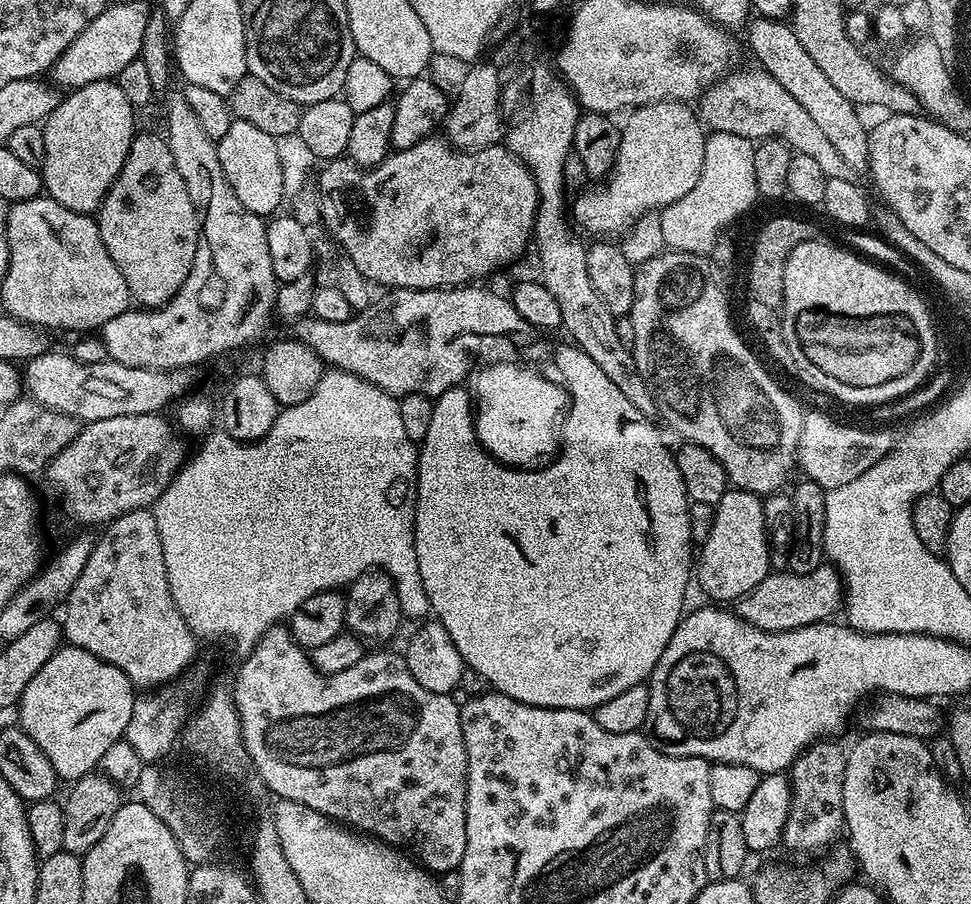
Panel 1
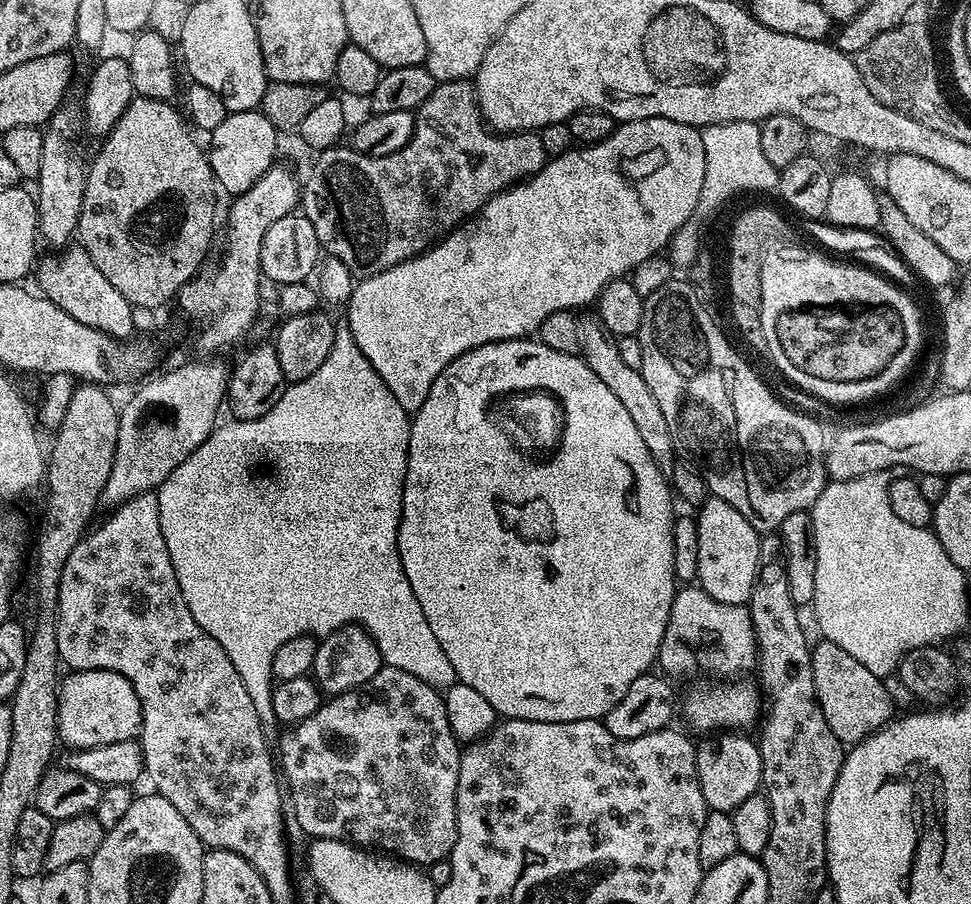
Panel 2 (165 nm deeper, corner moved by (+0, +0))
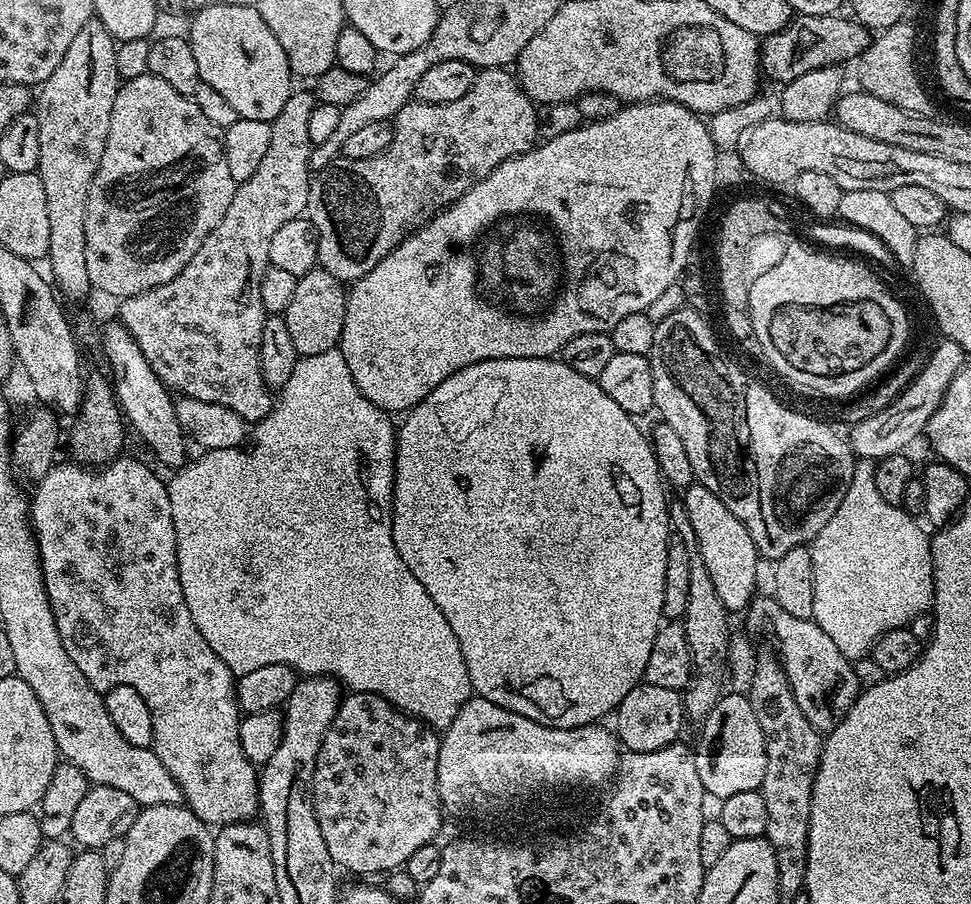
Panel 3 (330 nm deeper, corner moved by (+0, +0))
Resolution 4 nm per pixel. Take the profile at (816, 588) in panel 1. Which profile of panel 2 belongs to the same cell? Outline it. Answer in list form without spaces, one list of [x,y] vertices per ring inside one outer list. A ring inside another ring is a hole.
[[[699,586],[681,587],[677,591],[658,657],[659,671],[665,677],[696,676],[701,668],[716,676],[712,678],[736,678],[747,668],[755,669],[757,664],[756,635],[745,605],[718,602]]]

